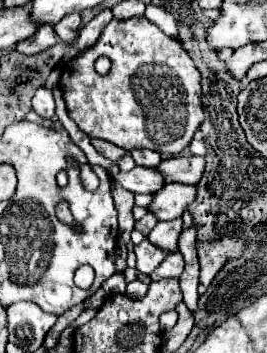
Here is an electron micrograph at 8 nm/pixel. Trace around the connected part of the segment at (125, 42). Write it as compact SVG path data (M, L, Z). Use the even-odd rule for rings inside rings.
M131 17L125 21L113 19L97 39L93 47L81 55L67 61L61 69L59 87L67 105L69 117L77 123L81 131L89 137L109 141L125 151L151 149L161 155L179 155L193 139L193 133L203 123L203 103L201 103L201 83L199 71L193 59L187 55L183 45L167 37L159 27L149 23L145 17ZM97 57L109 57L111 69L107 75L99 75L93 67Z

